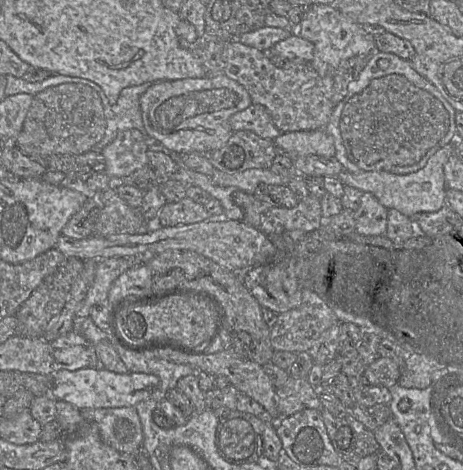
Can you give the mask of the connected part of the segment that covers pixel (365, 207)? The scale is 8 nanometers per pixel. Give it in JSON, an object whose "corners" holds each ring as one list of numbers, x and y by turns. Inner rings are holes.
{"corners":[[370,192,361,197,355,212,355,231,362,236,381,236,387,228,388,209]]}

